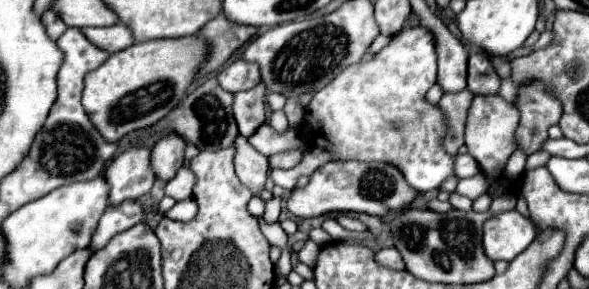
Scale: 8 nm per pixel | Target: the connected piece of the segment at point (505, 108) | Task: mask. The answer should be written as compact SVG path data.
M474 96L472 106L468 110L468 120L466 120L466 146L468 154L478 162L482 172L492 174L494 170L502 168L510 154L516 150L514 144L514 130L518 126L518 110L512 102L506 102L502 96Z

